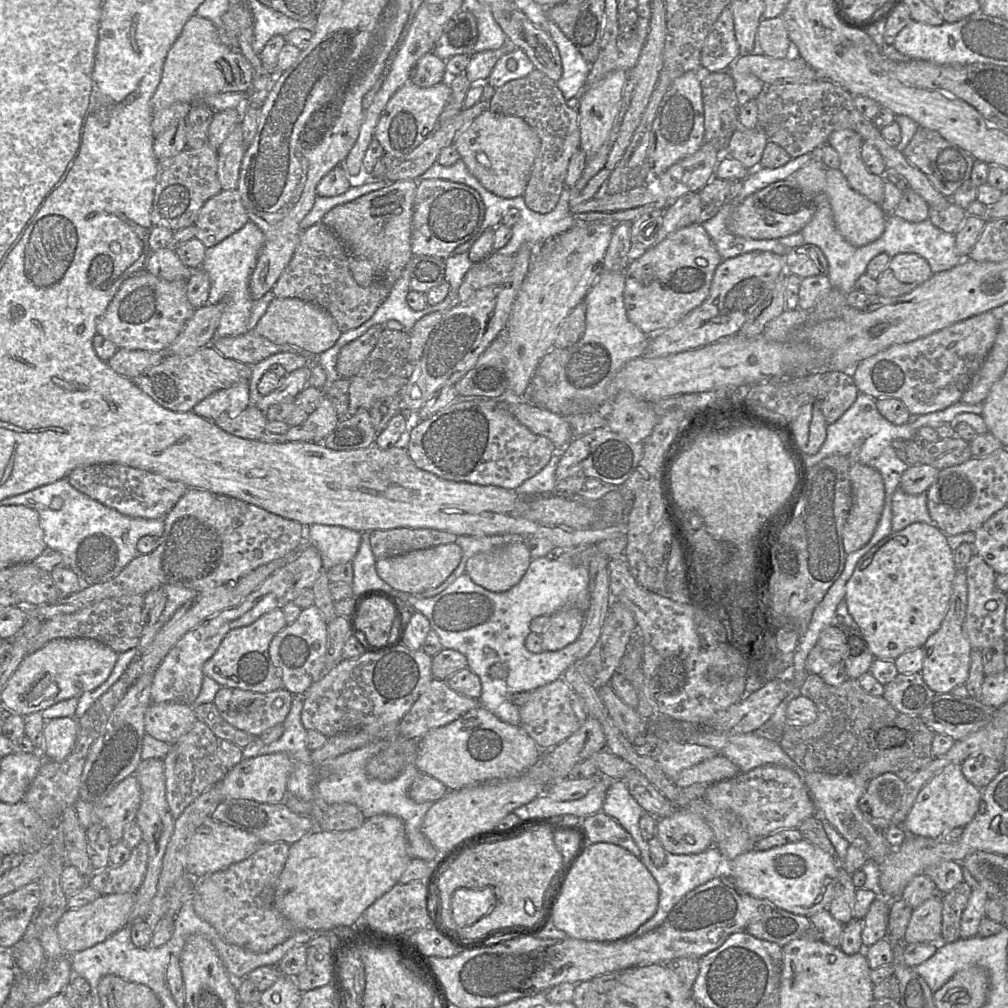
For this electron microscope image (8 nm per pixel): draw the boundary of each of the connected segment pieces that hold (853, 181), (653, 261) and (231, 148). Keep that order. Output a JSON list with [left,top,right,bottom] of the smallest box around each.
[[827,129,886,205],[624,224,723,335],[216,123,245,190]]

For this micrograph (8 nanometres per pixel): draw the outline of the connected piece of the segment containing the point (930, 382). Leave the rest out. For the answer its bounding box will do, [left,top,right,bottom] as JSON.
[847,311,1000,415]

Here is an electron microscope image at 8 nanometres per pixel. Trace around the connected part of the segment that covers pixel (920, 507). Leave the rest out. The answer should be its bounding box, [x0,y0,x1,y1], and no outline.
[892,488,937,532]

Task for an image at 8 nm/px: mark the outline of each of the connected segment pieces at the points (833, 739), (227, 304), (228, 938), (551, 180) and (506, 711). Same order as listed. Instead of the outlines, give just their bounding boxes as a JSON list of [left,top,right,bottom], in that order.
[[779,674,934,781],[201,221,263,337],[192,842,299,953],[490,69,580,214],[351,532,590,725]]

